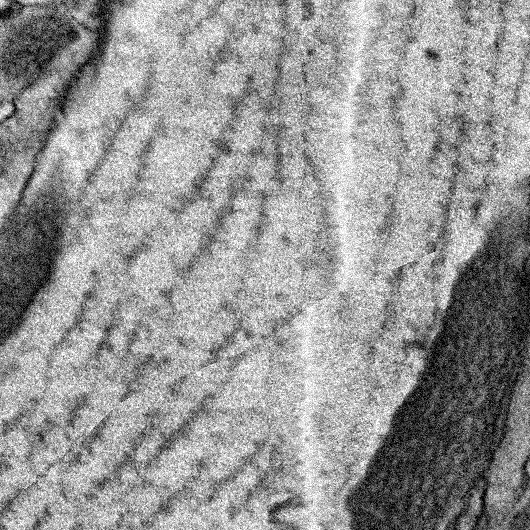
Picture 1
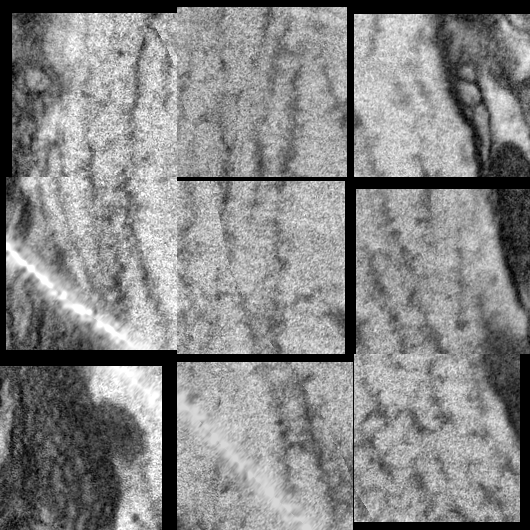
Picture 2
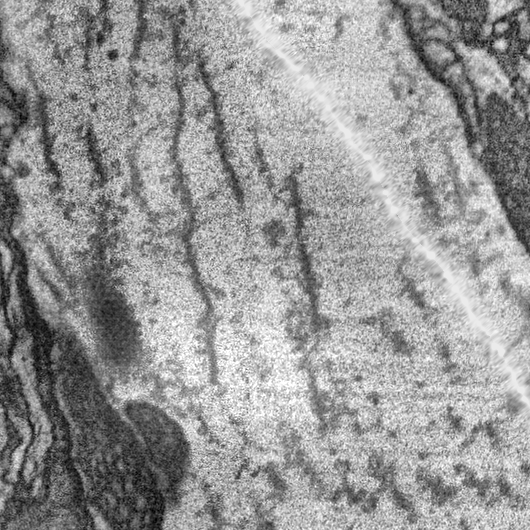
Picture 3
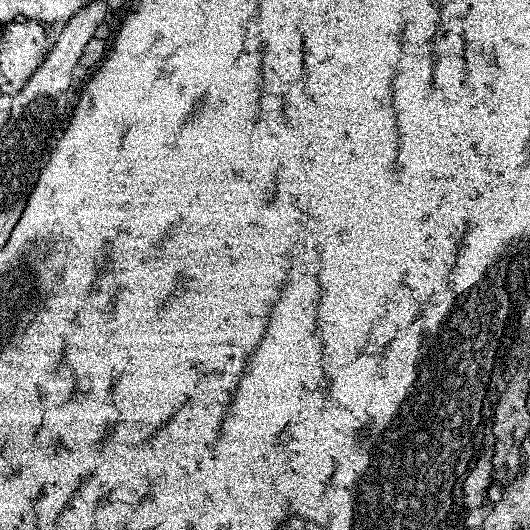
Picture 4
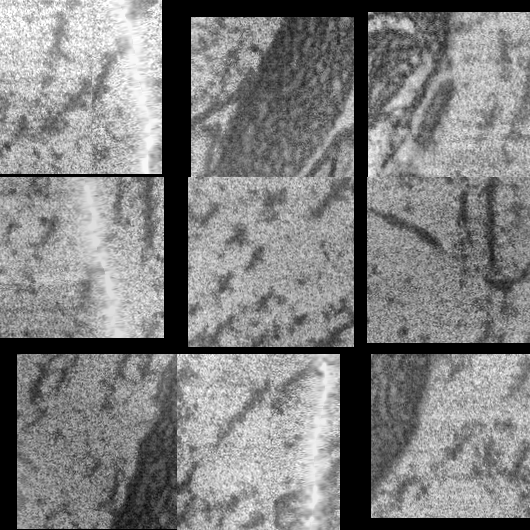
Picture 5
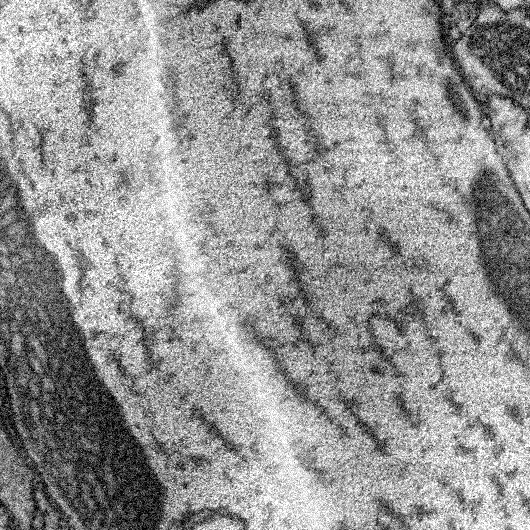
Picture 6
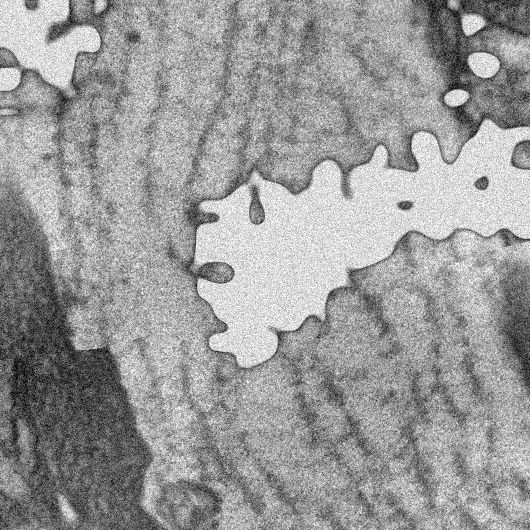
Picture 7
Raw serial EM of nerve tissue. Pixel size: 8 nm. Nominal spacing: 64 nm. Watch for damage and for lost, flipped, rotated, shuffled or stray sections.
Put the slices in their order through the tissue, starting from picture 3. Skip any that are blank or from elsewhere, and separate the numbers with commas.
3, 2, 4, 7, 1, 6, 5

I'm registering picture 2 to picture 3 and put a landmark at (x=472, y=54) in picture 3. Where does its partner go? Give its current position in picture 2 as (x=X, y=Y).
(x=499, y=99)

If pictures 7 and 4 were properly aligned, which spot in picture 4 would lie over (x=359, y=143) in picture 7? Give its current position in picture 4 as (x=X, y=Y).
(x=190, y=113)

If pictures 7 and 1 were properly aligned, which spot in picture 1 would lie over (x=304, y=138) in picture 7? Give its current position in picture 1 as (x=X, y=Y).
(x=246, y=106)

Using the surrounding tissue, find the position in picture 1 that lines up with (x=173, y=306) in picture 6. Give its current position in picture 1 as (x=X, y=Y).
(x=344, y=316)

